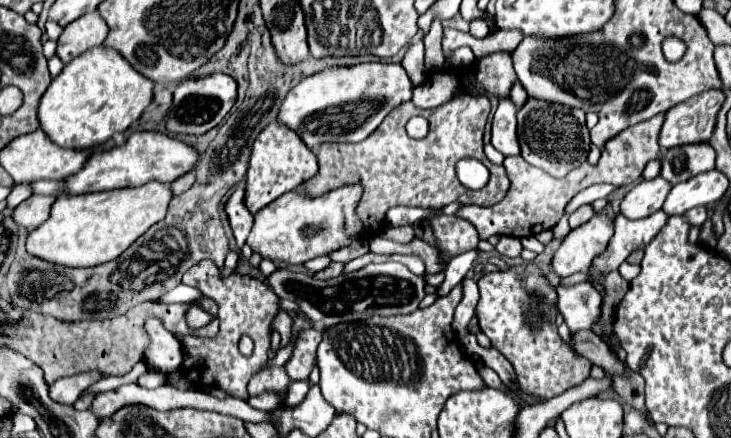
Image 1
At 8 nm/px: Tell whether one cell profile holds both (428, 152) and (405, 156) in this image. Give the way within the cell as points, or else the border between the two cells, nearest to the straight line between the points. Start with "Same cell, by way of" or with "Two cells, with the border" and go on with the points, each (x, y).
Same cell, by way of (418, 161)

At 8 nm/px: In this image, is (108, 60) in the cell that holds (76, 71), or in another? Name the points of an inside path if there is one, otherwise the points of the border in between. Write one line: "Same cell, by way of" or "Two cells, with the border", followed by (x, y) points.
Same cell, by way of (84, 62)

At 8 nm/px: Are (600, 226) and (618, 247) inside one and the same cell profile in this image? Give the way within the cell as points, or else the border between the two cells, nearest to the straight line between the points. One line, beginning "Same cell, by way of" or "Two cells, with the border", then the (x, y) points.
Two cells, with the border (589, 273), (594, 259), (605, 250), (609, 240), (613, 237), (614, 218)

